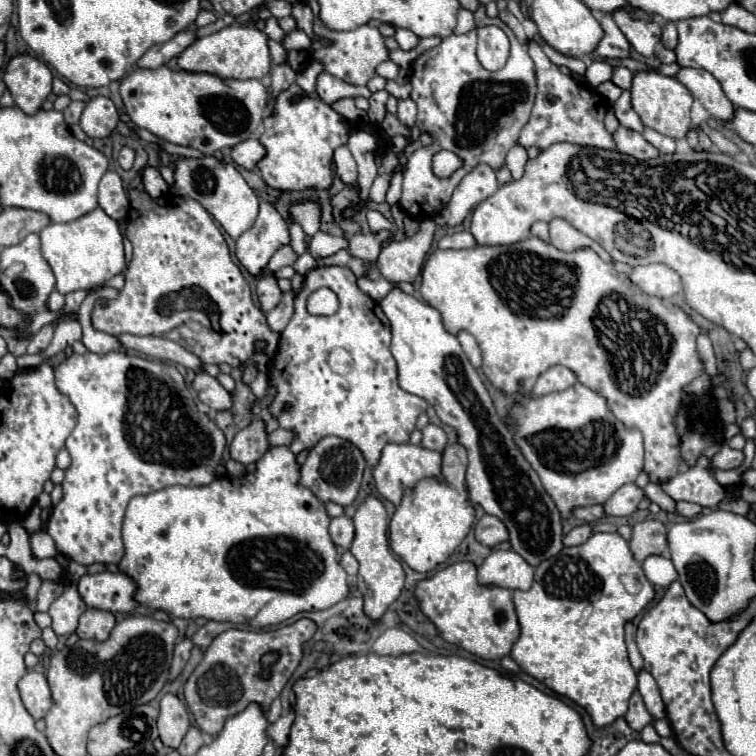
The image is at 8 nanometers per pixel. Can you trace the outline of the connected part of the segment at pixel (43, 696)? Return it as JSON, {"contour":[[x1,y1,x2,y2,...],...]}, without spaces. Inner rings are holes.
{"contour":[[29,671,21,681,19,681,19,693,25,709,33,719,43,719,47,711,51,709,51,691,47,677,39,671]]}

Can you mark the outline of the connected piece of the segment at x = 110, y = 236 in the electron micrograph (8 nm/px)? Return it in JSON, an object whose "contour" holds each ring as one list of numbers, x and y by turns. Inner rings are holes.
{"contour":[[95,209,91,211,91,215,83,215,83,219,71,223,51,223,39,233,39,237,41,255,53,269,57,279,55,289,61,295,77,289,91,289,95,285,103,285,113,275,125,269,123,237,119,233,117,221,105,215,103,209]]}

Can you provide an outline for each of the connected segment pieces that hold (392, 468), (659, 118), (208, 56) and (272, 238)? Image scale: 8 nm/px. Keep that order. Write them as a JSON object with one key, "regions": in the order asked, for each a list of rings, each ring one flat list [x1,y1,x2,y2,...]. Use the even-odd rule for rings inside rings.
{"regions":[[[389,443,381,453,381,459,379,459,377,467,373,469,373,477,375,477,375,485,377,485,377,491,381,493,381,497,391,501,393,505,399,505,401,499,403,499,405,489,415,487,415,483,419,483,421,479,433,477,437,481,443,481,441,453,431,451,431,449,423,449,423,447,415,447,411,443,403,443,403,445]],[[645,69,645,71,635,71,633,81,631,81,631,105,633,111,641,117,643,125,649,129,655,129,663,135,675,137,677,148,675,153,689,153,693,150,687,141,687,131,691,129,691,93,687,91,685,85,681,85,675,77,661,75,659,71]],[[241,25,223,27,217,33,195,39,195,43,191,43,177,57,177,69,187,73,209,73,217,75,219,79,261,79,271,69,267,35,255,27,241,27]],[[261,201,259,215,253,227,237,239,235,255,249,273,259,275,267,261,273,257,273,253,289,243,289,223,271,203]]]}

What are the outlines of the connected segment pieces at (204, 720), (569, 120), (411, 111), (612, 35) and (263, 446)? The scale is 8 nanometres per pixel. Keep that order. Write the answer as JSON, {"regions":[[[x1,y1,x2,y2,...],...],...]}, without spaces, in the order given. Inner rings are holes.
{"regions":[[[299,619,293,625,275,631,241,631,229,629,213,639,211,647,205,651,199,667,191,673,185,683,185,701,195,717,195,725,209,733,219,735,225,721,241,713,247,705,257,703,267,713,275,697,279,697,283,685,289,681,291,673,303,657,303,643,315,633,315,623,309,619],[277,653,279,659,269,665,269,677,263,677,263,655]],[[535,41,527,43,527,53,535,63,537,97,535,97,531,119,521,129,519,145,525,147,525,149,537,147,537,149,543,151,549,145,567,141,567,143,575,143,575,145,583,145,583,147,615,149,615,141,613,141,611,133,605,129,605,125,603,125,609,103,605,99,601,99,601,95,597,95,593,89,583,87,581,83,577,83,569,75,563,75,559,71,559,67,553,65,547,59,543,49]],[[411,99,399,101,399,113,397,113,397,117,403,123,407,123,407,127,415,125,415,115,417,115,417,107,415,107,415,103,411,103]],[[603,17,601,19,601,27,605,31,603,39,597,45,597,53,603,59,623,59,629,57,629,41,625,39,625,35,619,31,619,27,615,25,613,17]],[[255,419,245,429,241,429,231,443,231,457,243,465,259,461,269,449,269,437,265,431,265,421]]]}

